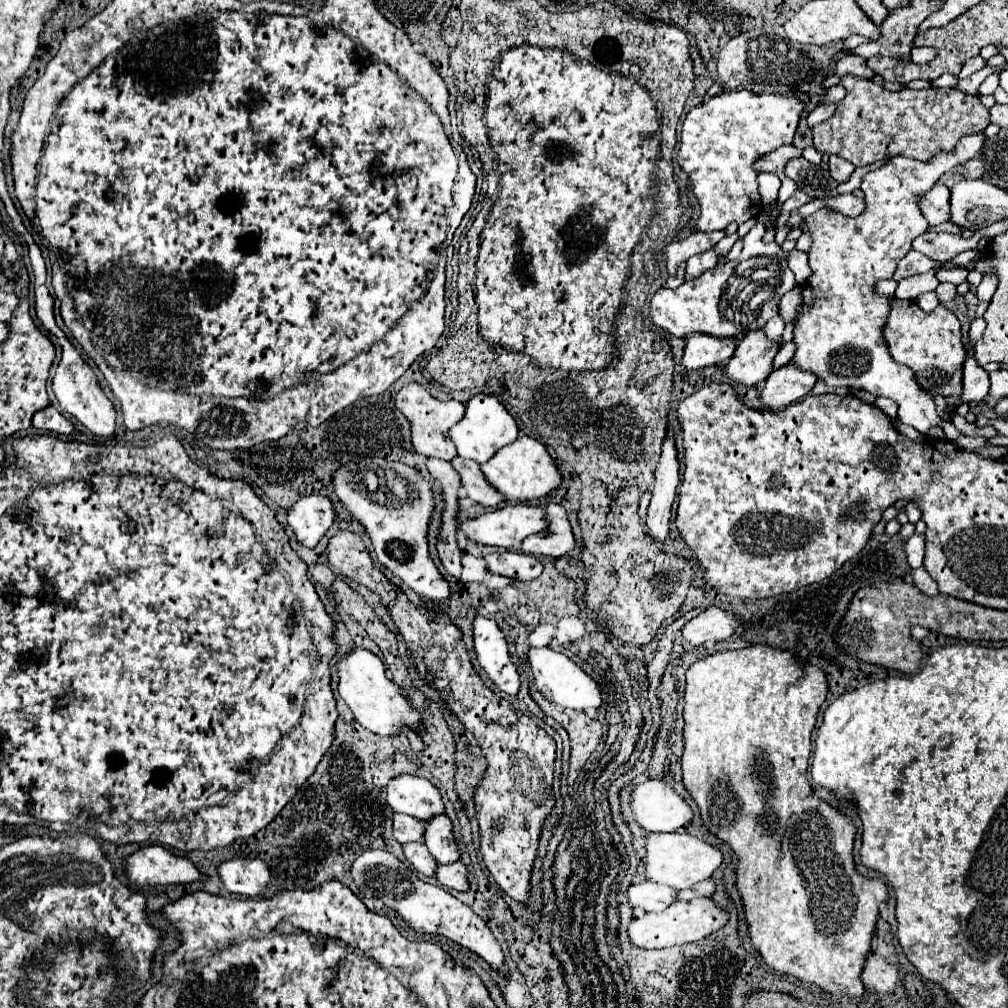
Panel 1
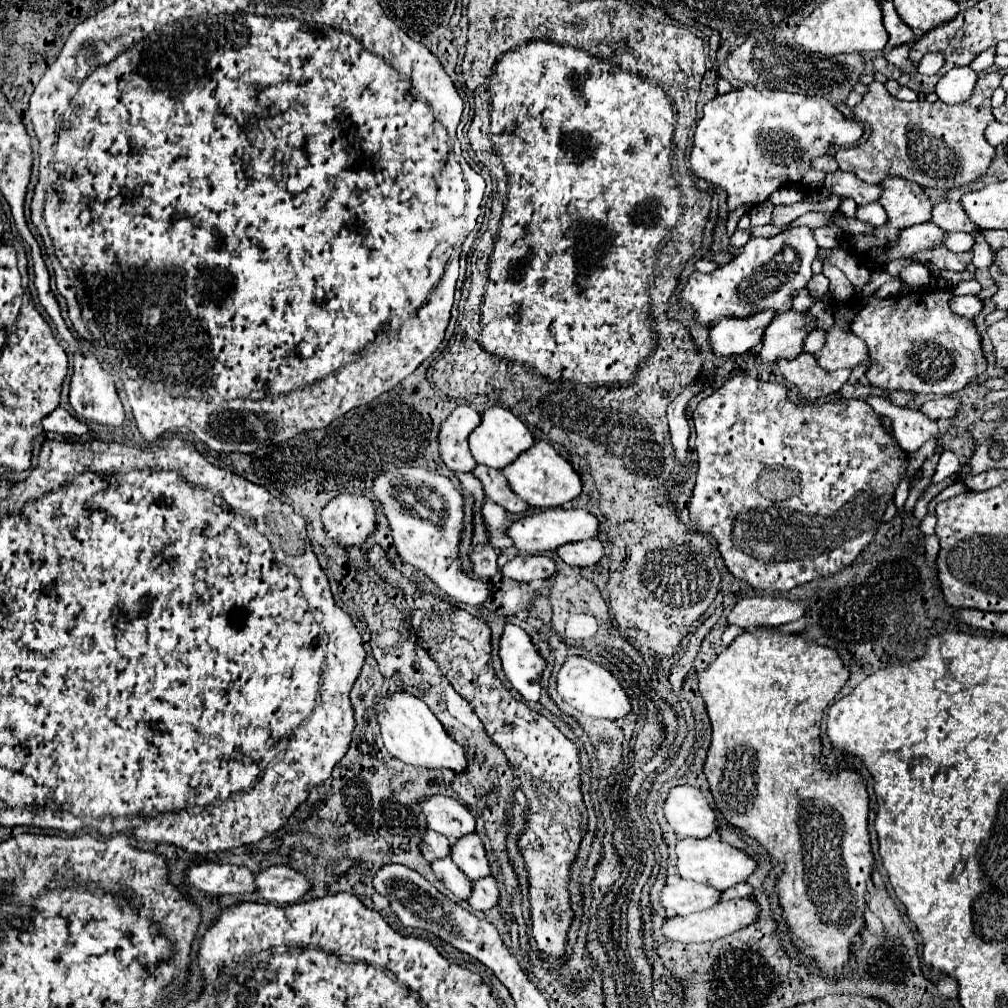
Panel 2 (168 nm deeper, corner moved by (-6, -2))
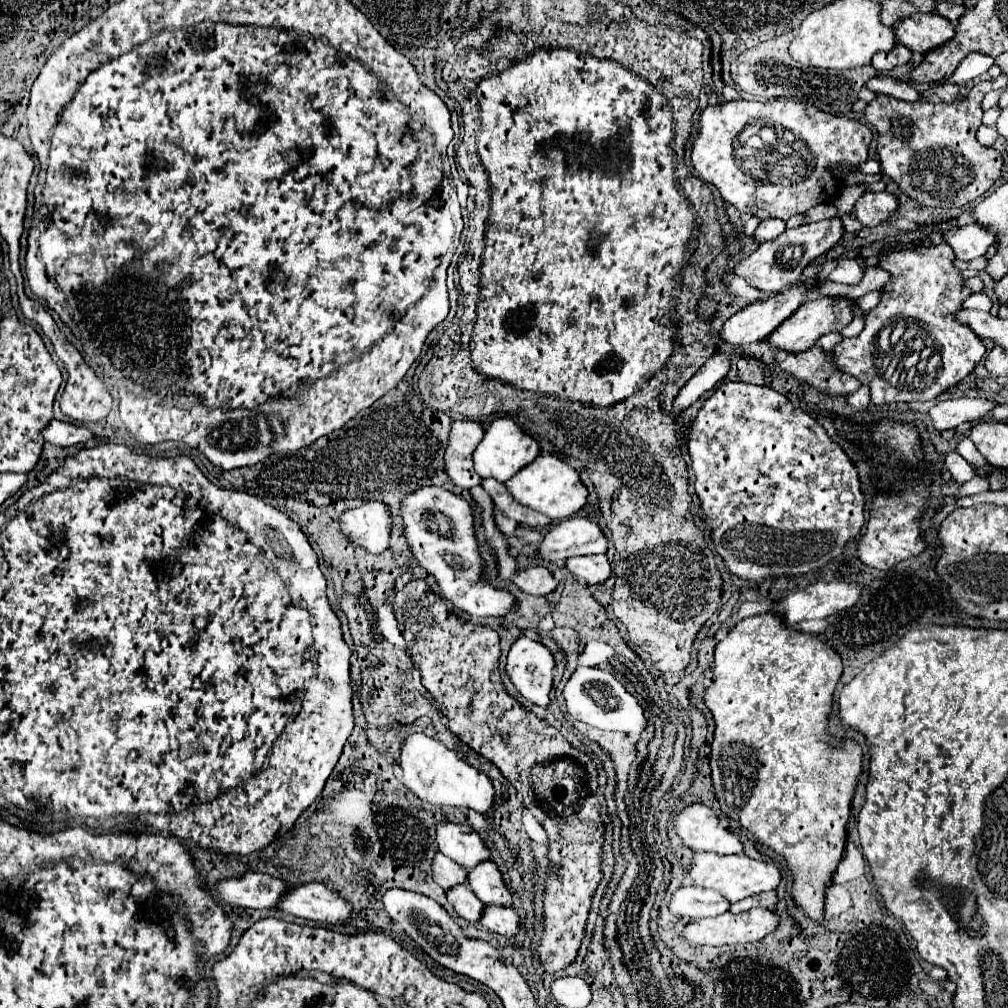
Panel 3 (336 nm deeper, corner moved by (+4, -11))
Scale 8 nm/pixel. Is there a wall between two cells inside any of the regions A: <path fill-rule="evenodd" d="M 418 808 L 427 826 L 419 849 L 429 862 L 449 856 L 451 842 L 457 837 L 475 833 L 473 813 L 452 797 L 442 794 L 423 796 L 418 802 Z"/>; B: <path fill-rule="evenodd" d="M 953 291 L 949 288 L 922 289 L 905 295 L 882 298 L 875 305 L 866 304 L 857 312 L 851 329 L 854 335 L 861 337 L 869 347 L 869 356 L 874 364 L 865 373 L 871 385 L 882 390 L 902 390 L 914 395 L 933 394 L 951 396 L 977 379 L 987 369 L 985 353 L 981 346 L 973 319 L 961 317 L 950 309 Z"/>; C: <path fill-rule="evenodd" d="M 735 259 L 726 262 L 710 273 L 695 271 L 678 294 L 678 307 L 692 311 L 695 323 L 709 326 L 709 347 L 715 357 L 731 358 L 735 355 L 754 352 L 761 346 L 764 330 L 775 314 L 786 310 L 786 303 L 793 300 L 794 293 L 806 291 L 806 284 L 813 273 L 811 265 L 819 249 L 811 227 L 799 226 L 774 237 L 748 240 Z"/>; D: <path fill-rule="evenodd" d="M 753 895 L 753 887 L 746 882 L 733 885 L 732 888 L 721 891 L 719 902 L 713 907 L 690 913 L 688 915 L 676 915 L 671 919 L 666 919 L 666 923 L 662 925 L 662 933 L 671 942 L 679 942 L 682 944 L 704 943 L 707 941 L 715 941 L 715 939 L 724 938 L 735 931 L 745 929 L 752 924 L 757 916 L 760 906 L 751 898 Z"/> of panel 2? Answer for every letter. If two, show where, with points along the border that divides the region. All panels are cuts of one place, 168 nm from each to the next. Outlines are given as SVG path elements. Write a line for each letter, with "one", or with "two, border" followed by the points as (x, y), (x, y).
A: two, border (427, 828), (440, 832), (451, 841)
B: one
C: two, border (775, 313), (767, 309), (743, 318), (725, 317), (709, 326)
D: two, border (750, 898), (737, 897), (725, 901), (719, 900)

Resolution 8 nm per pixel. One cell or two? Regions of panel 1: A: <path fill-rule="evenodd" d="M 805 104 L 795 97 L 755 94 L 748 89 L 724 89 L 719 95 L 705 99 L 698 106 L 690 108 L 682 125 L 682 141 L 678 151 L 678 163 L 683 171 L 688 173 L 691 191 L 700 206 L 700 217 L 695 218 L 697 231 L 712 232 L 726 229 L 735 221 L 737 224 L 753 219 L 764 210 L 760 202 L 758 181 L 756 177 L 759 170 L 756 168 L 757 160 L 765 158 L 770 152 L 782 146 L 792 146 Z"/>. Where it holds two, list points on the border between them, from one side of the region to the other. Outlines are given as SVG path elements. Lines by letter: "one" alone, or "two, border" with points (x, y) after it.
A: one

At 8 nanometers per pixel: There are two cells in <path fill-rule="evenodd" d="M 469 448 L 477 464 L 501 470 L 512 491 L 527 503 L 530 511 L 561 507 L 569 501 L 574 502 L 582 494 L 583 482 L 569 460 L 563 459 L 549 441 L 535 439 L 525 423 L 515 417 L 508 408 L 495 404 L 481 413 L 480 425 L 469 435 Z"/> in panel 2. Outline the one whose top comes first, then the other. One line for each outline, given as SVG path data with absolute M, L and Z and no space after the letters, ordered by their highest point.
M495 404L481 413L480 425L469 435L469 448L477 464L502 470L515 461L516 457L524 454L535 440L525 423L515 417L510 409Z
M536 439L534 444L524 451L524 454L503 467L501 472L512 491L527 503L530 511L564 506L569 501L574 502L583 491L583 482L579 473L572 468L569 460L563 459L555 451L555 447L545 439Z

